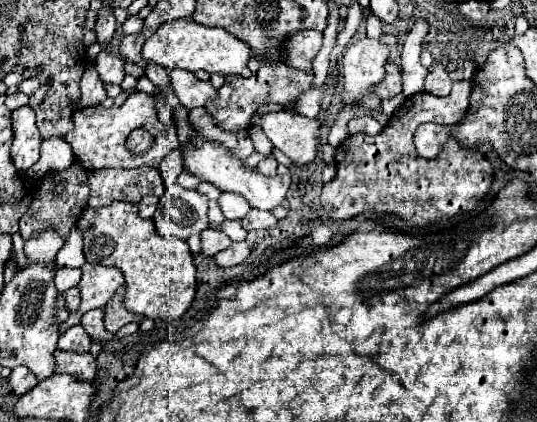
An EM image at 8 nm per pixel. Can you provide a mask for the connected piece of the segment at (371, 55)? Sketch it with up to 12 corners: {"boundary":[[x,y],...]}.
{"boundary":[[364,37],[342,57],[344,103],[376,111],[390,47]]}

